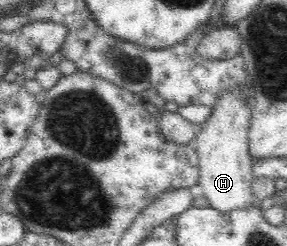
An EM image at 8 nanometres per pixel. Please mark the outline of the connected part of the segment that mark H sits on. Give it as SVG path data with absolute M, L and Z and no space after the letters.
M237 89L223 93L217 99L217 104L206 121L198 126L196 136L193 138L192 145L197 151L200 162L198 184L201 186L203 196L209 201L209 208L223 214L228 214L235 209L253 208L257 204L252 192L252 182L255 176L252 174L252 156L250 155L248 139L251 117L252 109L249 108L247 101L243 99Z

